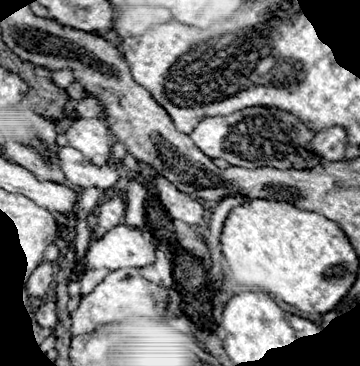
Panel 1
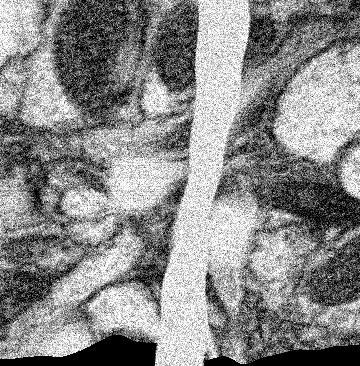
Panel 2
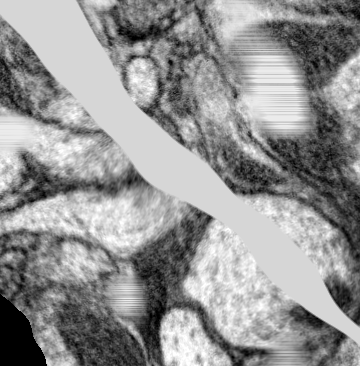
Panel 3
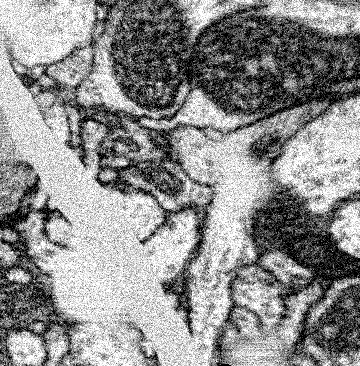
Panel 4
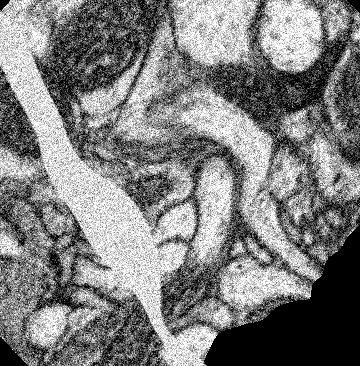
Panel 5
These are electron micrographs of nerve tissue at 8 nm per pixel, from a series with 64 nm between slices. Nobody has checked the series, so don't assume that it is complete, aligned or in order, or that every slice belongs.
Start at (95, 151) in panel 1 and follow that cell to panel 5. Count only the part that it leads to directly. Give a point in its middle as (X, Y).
(181, 222)

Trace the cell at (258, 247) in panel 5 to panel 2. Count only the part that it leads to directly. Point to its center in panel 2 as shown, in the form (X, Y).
(216, 317)

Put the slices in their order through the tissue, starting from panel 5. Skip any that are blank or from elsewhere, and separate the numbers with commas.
5, 4, 3, 2, 1

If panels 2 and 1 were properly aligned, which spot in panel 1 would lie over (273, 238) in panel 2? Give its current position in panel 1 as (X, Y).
(140, 285)

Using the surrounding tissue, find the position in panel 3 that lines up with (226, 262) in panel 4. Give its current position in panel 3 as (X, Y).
(102, 234)

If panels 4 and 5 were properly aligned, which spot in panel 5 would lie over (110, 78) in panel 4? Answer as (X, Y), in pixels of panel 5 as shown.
(4, 161)

